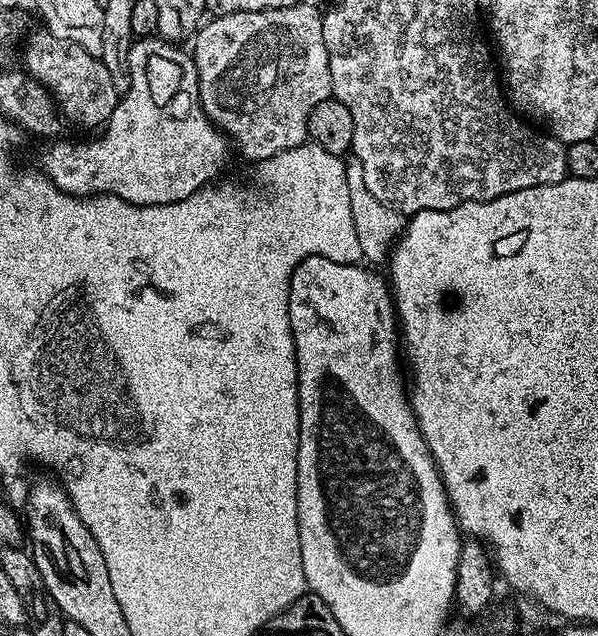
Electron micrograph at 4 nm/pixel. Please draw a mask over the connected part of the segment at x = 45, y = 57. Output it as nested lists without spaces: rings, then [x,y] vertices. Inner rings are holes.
[[[46,29],[38,30],[31,36],[28,34],[21,47],[22,66],[27,74],[47,88],[59,108],[60,116],[68,124],[80,123],[83,127],[102,128],[121,98],[102,58],[99,55],[90,55],[85,49],[81,49],[81,45],[53,37]]]

